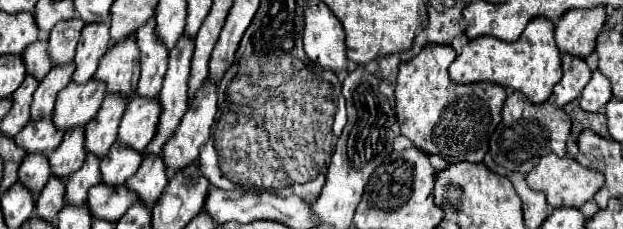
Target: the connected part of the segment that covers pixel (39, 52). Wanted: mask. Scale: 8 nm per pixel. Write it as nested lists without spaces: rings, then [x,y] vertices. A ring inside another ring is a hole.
[[[37,41],[33,45],[29,45],[25,49],[25,53],[21,55],[23,63],[25,63],[25,69],[27,69],[27,75],[35,77],[37,81],[43,81],[43,77],[51,71],[51,61],[49,61],[49,55],[47,55],[47,41]]]

